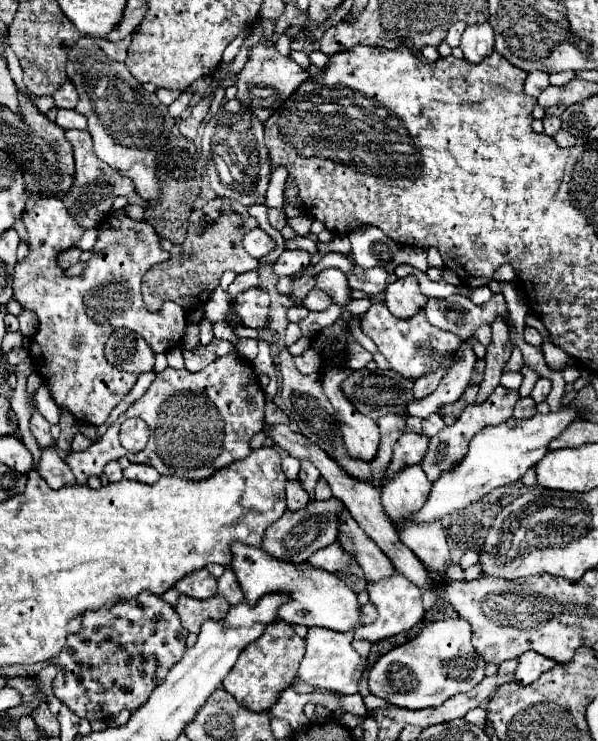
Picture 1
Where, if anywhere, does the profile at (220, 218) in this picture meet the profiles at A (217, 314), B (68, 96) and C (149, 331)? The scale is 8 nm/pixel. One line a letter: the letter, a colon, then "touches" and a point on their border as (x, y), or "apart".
A: touches (210, 295)
B: apart
C: touches (164, 301)

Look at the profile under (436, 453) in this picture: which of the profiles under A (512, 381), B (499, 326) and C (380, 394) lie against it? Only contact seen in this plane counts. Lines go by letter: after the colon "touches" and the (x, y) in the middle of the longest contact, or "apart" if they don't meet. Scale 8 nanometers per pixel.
A: touches (508, 388)
B: touches (487, 398)
C: apart

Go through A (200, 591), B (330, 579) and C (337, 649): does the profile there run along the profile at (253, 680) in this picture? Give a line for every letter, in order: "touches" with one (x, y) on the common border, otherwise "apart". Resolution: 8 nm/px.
A: apart
B: touches (285, 621)
C: touches (303, 656)

